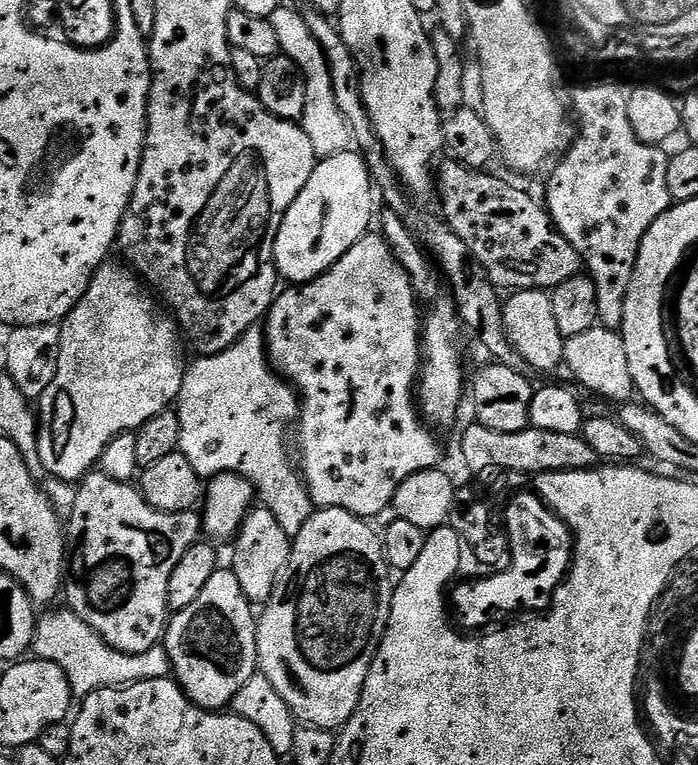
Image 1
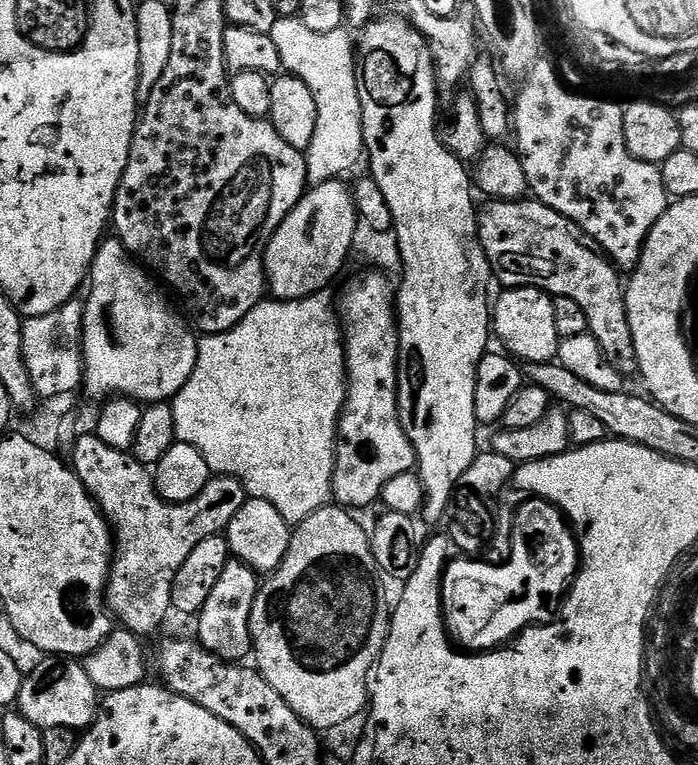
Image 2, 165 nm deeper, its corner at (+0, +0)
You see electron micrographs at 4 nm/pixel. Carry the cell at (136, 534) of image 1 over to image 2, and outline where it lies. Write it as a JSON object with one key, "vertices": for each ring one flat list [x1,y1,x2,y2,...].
{"vertices":[[95,434,80,436,76,445,72,448,72,460,70,467,76,476,86,486,86,490,92,495,92,500,103,512,111,531,114,533,115,548,114,559,108,574,108,587,106,589,106,603,111,615,117,621,120,620,125,629,135,632,141,638,147,638,151,632,160,628,160,623,167,618,172,607,172,583,182,570,182,562,190,558,190,550,198,546,211,536,219,536,227,529,228,524,242,510,246,493,241,484,232,476,213,475,207,486,194,498,185,504,170,504,156,493,156,482,153,473,143,464,139,464,128,452,114,450,114,446,106,446,102,438]]}

